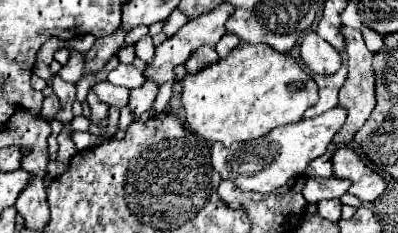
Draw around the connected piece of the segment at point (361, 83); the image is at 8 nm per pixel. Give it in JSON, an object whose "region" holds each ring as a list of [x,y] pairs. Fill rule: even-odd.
{"region":[[[346,25],[340,27],[340,33],[344,37],[344,51],[346,51],[346,65],[348,65],[348,77],[342,85],[342,89],[338,94],[338,107],[344,107],[348,111],[348,117],[346,117],[346,123],[342,125],[342,129],[334,135],[332,139],[332,145],[336,147],[342,147],[342,145],[348,145],[354,137],[354,133],[364,125],[364,121],[370,117],[372,109],[374,109],[374,73],[372,73],[372,53],[368,51],[366,43],[364,43],[364,37],[360,31],[356,29],[350,29]]]}

